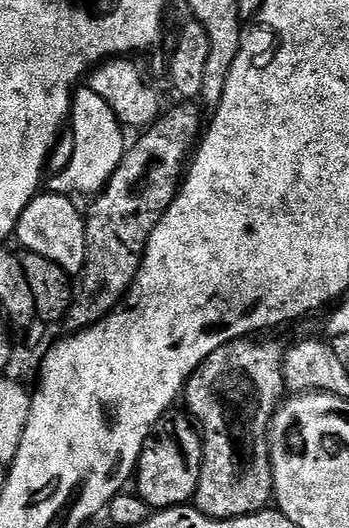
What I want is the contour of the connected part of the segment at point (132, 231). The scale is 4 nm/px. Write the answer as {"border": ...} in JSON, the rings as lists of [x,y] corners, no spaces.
{"border":[[[179,101],[172,111],[164,110],[158,120],[140,134],[143,136],[126,148],[106,187],[94,196],[95,204],[86,209],[87,256],[71,289],[71,304],[65,320],[68,332],[84,331],[100,323],[122,303],[135,283],[149,237],[175,199],[185,168],[200,142],[205,115],[203,119],[195,105],[191,101]]]}

